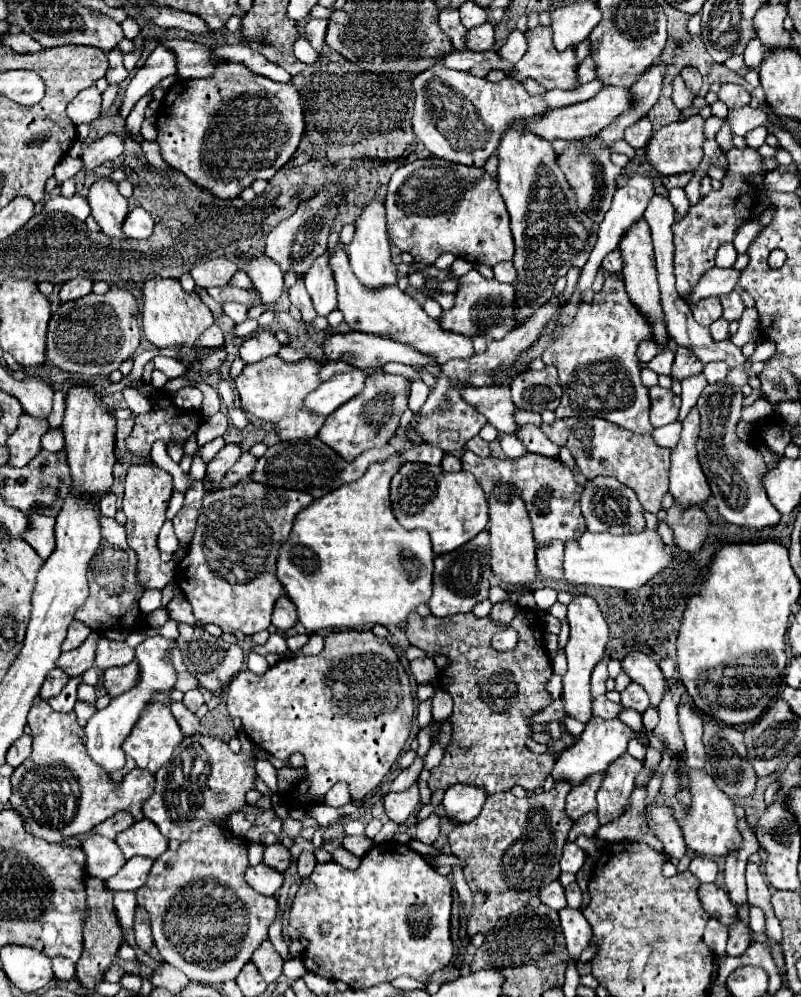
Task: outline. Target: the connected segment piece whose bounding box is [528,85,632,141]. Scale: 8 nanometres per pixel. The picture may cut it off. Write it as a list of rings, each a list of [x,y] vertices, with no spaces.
[[[602,87],[602,91],[584,101],[584,103],[576,103],[576,105],[568,105],[562,109],[552,109],[548,113],[544,113],[538,121],[528,121],[528,129],[532,133],[536,133],[538,137],[544,137],[548,141],[552,139],[586,139],[592,135],[598,135],[602,129],[606,129],[612,121],[616,121],[616,117],[620,117],[626,109],[632,107],[632,93],[630,89],[624,87]]]

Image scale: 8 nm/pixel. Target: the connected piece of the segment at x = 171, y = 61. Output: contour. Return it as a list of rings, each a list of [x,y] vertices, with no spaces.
[[[158,43],[156,49],[146,59],[144,67],[140,67],[136,75],[132,77],[132,81],[128,83],[124,99],[122,99],[120,115],[128,117],[132,105],[140,97],[144,97],[156,83],[160,83],[164,77],[170,77],[170,75],[176,75],[176,55],[170,47]]]

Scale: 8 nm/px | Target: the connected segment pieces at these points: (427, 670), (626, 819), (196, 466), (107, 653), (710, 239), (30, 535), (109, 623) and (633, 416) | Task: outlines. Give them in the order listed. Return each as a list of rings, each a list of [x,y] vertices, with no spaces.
[[[420,657],[420,659],[410,661],[410,671],[412,671],[412,675],[416,677],[418,683],[430,683],[438,675],[438,669],[436,669],[434,661],[428,659],[428,657]]]
[[[640,785],[640,787],[636,787],[632,791],[632,809],[626,811],[616,821],[612,821],[608,825],[602,825],[598,829],[598,839],[604,841],[604,843],[644,841],[644,843],[650,843],[650,845],[654,845],[658,849],[664,849],[660,839],[656,839],[654,833],[648,827],[644,799],[646,799],[646,785]]]
[[[198,449],[198,451],[196,451],[196,457],[194,457],[194,461],[192,461],[192,469],[190,469],[190,483],[196,481],[196,479],[202,479],[204,473],[206,473],[206,463],[202,461],[200,449]]]
[[[106,637],[100,639],[96,649],[96,667],[110,669],[110,667],[122,667],[134,661],[134,649],[130,649],[124,641],[110,641]]]
[[[732,147],[726,153],[728,159],[728,171],[722,179],[720,191],[710,191],[706,197],[702,197],[696,205],[688,209],[688,213],[672,225],[674,231],[674,275],[676,275],[676,289],[684,301],[690,301],[692,289],[700,281],[700,277],[714,267],[716,251],[724,243],[732,243],[738,227],[752,219],[754,205],[760,201],[760,189],[748,179],[754,173],[762,171],[762,155],[754,147],[736,149]]]
[[[28,515],[32,519],[32,529],[24,535],[26,543],[32,545],[32,549],[38,553],[42,561],[46,561],[52,555],[54,549],[54,517],[44,517],[44,515]]]
[[[102,517],[102,533],[104,539],[100,543],[100,553],[92,557],[92,565],[88,567],[88,581],[90,581],[90,595],[84,601],[84,605],[76,611],[74,619],[88,625],[92,631],[108,631],[114,627],[120,629],[138,629],[138,627],[162,627],[170,617],[168,609],[160,607],[152,613],[142,613],[138,607],[138,601],[144,593],[144,587],[138,581],[136,575],[136,551],[128,547],[126,543],[126,531],[124,525],[120,525],[116,519]]]
[[[608,275],[602,291],[594,295],[592,303],[580,305],[580,313],[576,313],[572,327],[568,327],[564,337],[560,337],[560,341],[542,357],[546,365],[558,369],[560,385],[566,389],[560,407],[556,409],[556,417],[602,417],[634,433],[650,435],[654,427],[648,419],[648,391],[642,383],[630,383],[632,361],[638,363],[636,345],[642,339],[652,339],[648,323],[632,309],[622,279],[618,275]]]

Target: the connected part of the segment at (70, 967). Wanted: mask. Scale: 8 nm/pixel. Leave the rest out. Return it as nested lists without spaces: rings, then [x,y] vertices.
[[[54,957],[52,967],[54,967],[54,977],[60,981],[68,981],[74,977],[74,963],[64,957]]]

